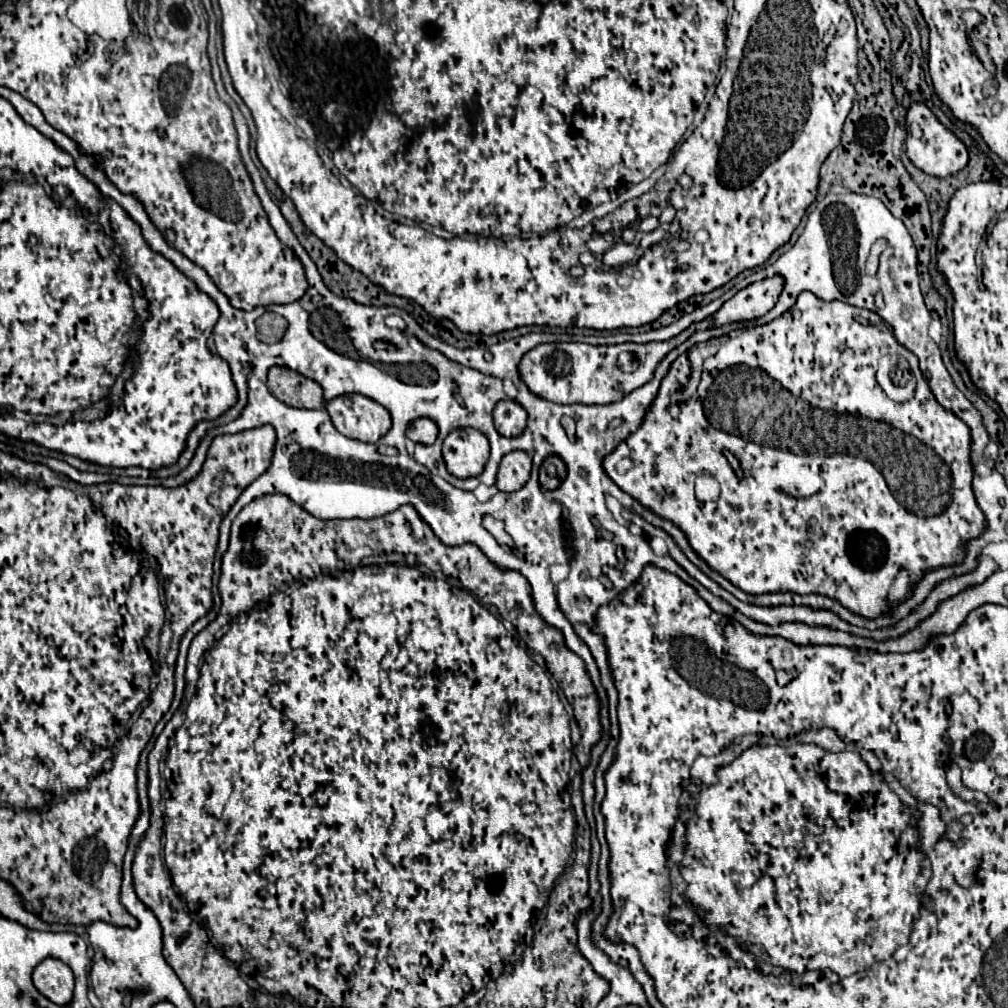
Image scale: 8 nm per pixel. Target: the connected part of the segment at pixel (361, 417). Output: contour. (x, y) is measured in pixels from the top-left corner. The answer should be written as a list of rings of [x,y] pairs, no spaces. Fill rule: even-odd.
[[[342,395],[326,405],[334,427],[350,437],[364,443],[376,443],[384,437],[390,427],[392,419],[390,413],[376,401],[364,395]]]

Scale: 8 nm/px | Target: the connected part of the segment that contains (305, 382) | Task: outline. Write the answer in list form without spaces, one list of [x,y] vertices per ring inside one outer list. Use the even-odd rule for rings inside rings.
[[[272,367],[268,371],[266,385],[276,399],[280,399],[282,403],[286,403],[290,407],[320,409],[324,405],[322,387],[316,381],[312,381],[288,367]]]

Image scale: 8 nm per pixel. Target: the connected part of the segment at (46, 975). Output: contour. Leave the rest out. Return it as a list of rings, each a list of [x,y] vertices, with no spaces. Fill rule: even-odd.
[[[54,957],[44,959],[40,965],[36,965],[32,973],[32,981],[36,989],[48,997],[56,1005],[68,1005],[72,999],[74,989],[74,975],[70,967]]]

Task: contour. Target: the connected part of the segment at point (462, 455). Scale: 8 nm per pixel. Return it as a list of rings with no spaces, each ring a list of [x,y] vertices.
[[[462,427],[454,429],[442,445],[442,457],[446,461],[448,471],[454,477],[472,477],[480,475],[486,461],[488,461],[490,445],[488,439],[472,429],[472,427]]]

